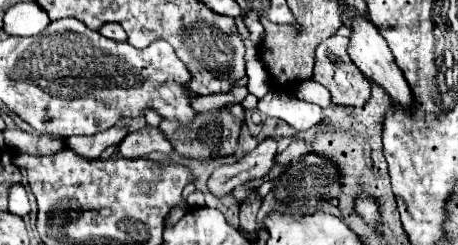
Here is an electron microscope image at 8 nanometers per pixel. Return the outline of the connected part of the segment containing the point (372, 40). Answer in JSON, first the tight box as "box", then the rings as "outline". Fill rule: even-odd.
{"box":[348,16,414,110],"outline":[[[354,16],[352,20],[354,24],[354,36],[350,38],[350,48],[348,48],[348,54],[352,58],[352,62],[362,70],[362,74],[368,76],[368,80],[372,80],[374,84],[378,84],[380,88],[386,90],[386,94],[398,104],[402,106],[404,110],[412,110],[414,108],[414,94],[410,92],[410,86],[402,74],[402,70],[396,66],[394,62],[394,56],[386,44],[386,40],[380,36],[378,28],[374,28],[372,22],[368,20],[362,20],[360,16]]]}

